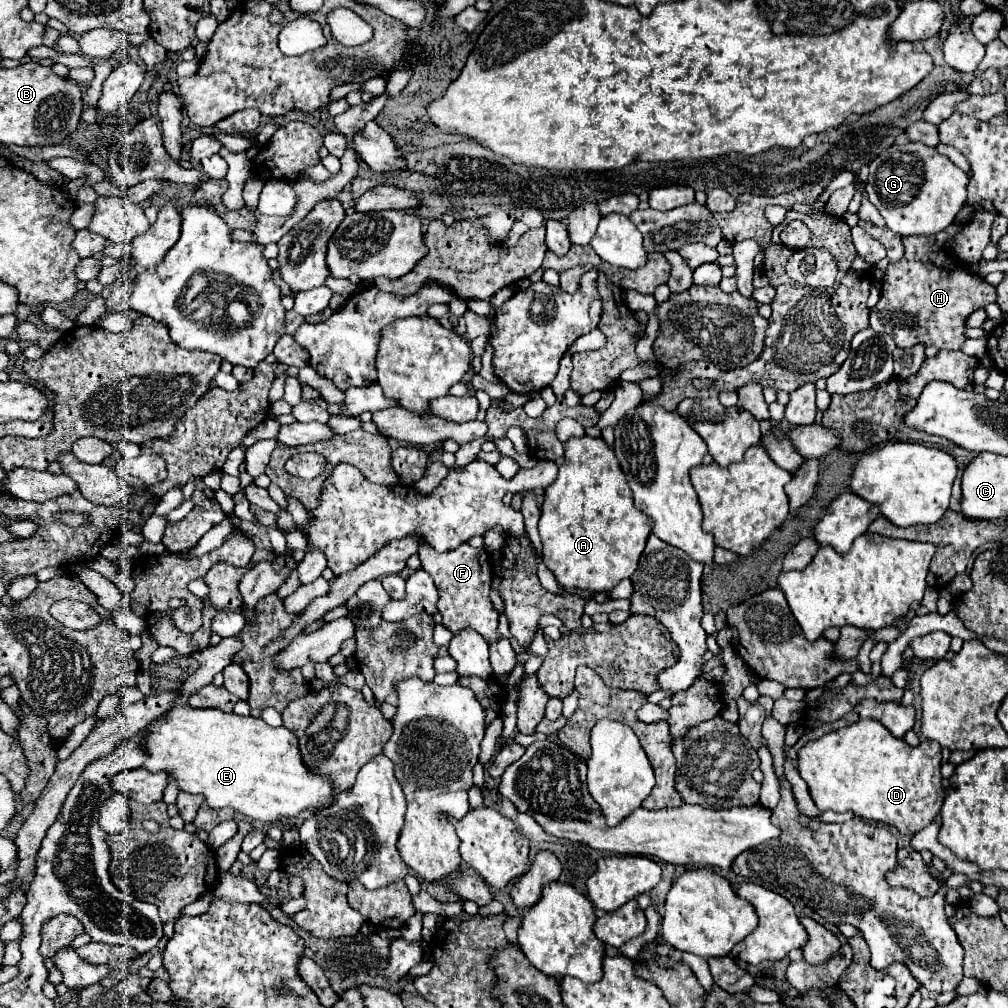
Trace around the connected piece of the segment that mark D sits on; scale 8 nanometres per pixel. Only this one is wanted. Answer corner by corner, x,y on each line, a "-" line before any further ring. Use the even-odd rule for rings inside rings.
858,720
852,726
824,734
818,740
810,740
798,750
798,772
808,784
808,792
820,812
854,812
858,818
884,822
894,826
904,836
914,836
930,822
942,808
944,790
940,776
940,744
934,740
922,740
918,746
908,746
902,738
892,736
878,720

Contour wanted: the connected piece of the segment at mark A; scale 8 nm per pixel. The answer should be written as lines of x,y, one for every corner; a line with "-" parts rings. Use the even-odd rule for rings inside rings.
590,436
570,438
564,446
564,464
558,468
558,478
554,480
554,484
546,488
542,516
538,522
544,546
542,562
554,574
556,582
568,590
588,588
594,592
610,592
610,588
614,588
620,580
634,574
654,522
646,514
636,510
630,496
630,486
614,456
612,446
608,446
602,438

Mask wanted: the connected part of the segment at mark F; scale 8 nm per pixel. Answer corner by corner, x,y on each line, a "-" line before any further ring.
420,542
418,550
422,570
426,570
438,592
438,610
442,614
442,624
448,628
452,634
458,634
464,628
470,628
478,632
488,644
500,640
498,634
498,612
494,610
490,602
490,584
492,584
492,564
484,548
472,548
470,544
460,544
452,552
436,552
432,546

